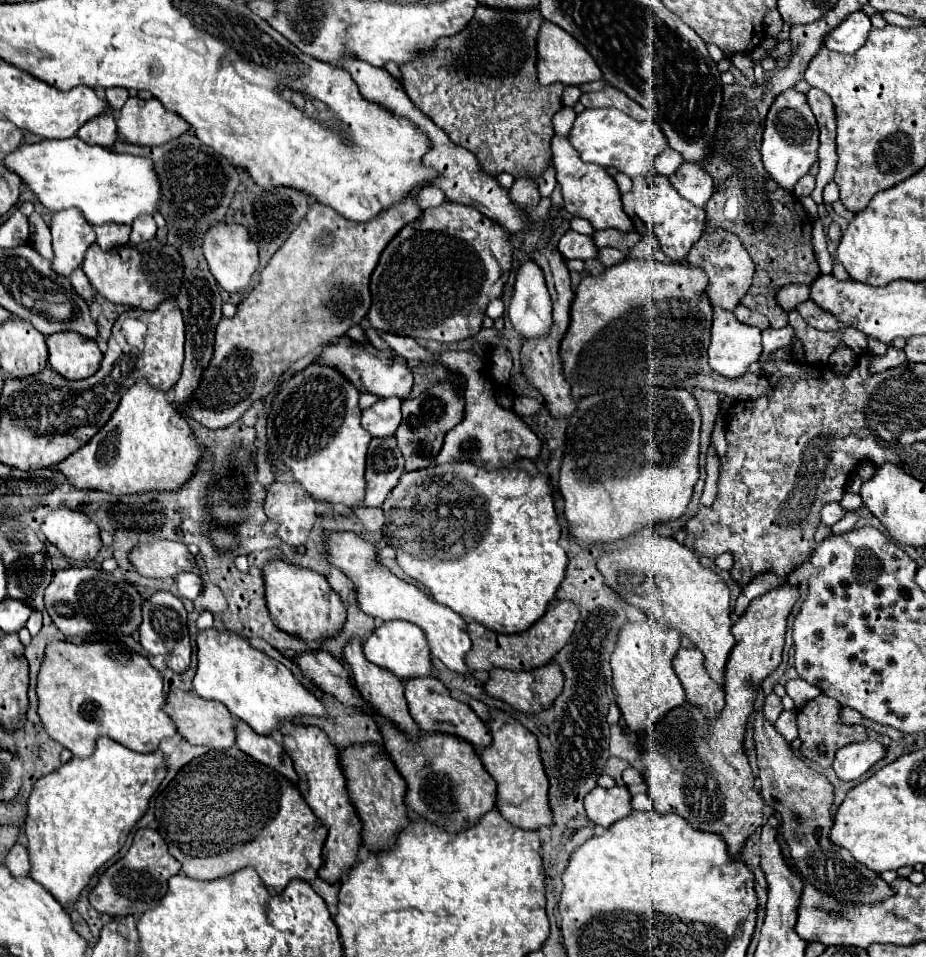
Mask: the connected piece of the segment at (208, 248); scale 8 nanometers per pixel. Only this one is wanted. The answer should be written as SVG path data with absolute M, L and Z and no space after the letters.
M216 221L212 223L212 229L206 231L204 243L202 243L204 257L210 265L210 273L218 281L218 285L228 291L228 293L242 293L250 281L252 273L258 267L258 247L250 239L248 229L244 225L230 225L226 221Z

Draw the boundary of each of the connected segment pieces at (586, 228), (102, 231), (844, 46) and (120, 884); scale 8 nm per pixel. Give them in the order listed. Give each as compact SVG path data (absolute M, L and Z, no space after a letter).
M573 217L571 219L570 228L578 233L585 235L592 235L592 233L594 233L592 225L590 225L590 223L588 223L588 221L585 219L580 219L580 217Z
M104 223L104 225L96 225L94 233L96 233L96 243L104 251L108 251L108 249L114 249L114 247L128 243L130 227L124 227L118 223Z
M864 11L850 13L834 31L824 37L824 47L838 53L854 53L860 49L870 31L870 17Z
M138 829L128 853L100 875L88 899L96 911L108 913L112 917L142 915L160 903L162 895L168 891L168 879L176 873L180 873L180 863L168 853L160 833L154 829Z

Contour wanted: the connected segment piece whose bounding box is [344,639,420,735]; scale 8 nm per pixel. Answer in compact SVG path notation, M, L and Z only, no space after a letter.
M352 639L348 643L348 647L344 649L346 653L346 663L350 665L350 671L352 671L352 677L354 677L354 683L356 683L356 689L360 691L360 695L364 695L364 701L372 707L372 711L376 711L376 715L396 723L396 727L400 727L400 731L408 731L408 735L418 735L420 729L418 725L414 723L414 719L410 717L408 713L408 707L406 707L406 699L404 699L404 687L402 687L402 681L398 677L394 677L392 673L388 673L386 669L370 663L364 653L362 653L362 643L358 639Z

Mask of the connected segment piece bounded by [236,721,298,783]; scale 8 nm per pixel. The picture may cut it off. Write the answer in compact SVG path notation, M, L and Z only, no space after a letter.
M236 723L236 747L256 761L272 767L274 771L288 777L292 783L298 783L296 771L292 767L292 759L286 755L282 745L272 735L260 735L248 727L248 723Z

